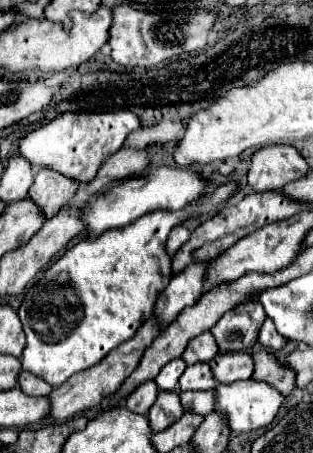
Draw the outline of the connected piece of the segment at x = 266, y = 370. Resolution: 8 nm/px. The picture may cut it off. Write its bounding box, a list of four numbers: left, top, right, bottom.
[253,348,295,396]

